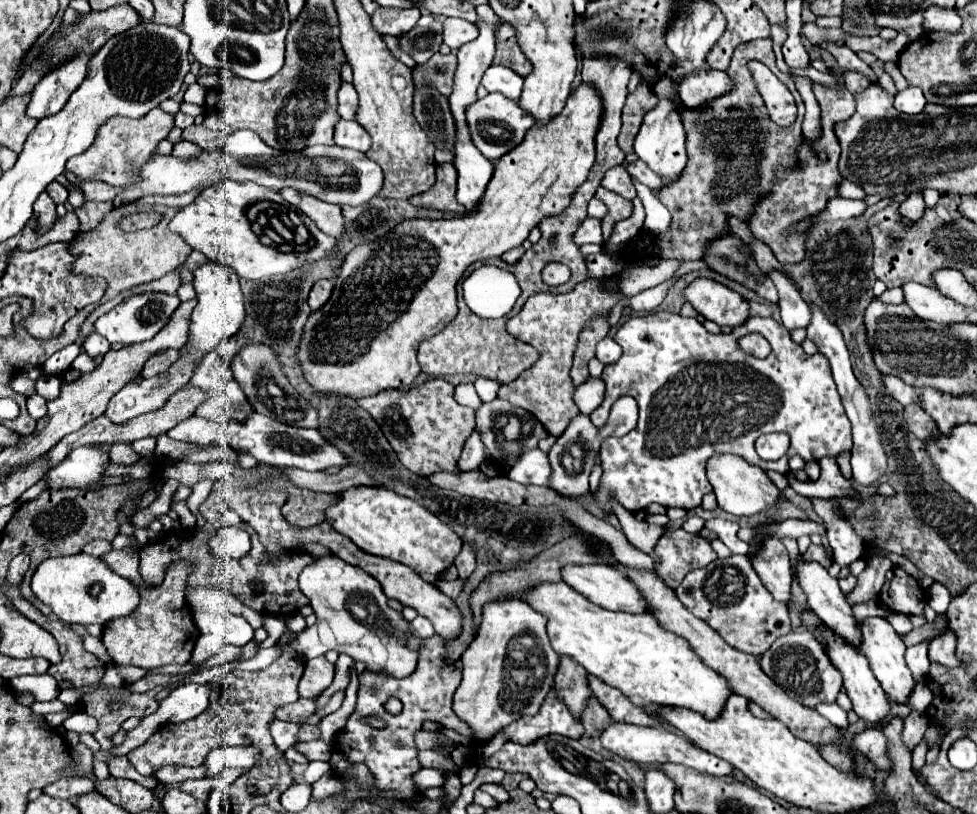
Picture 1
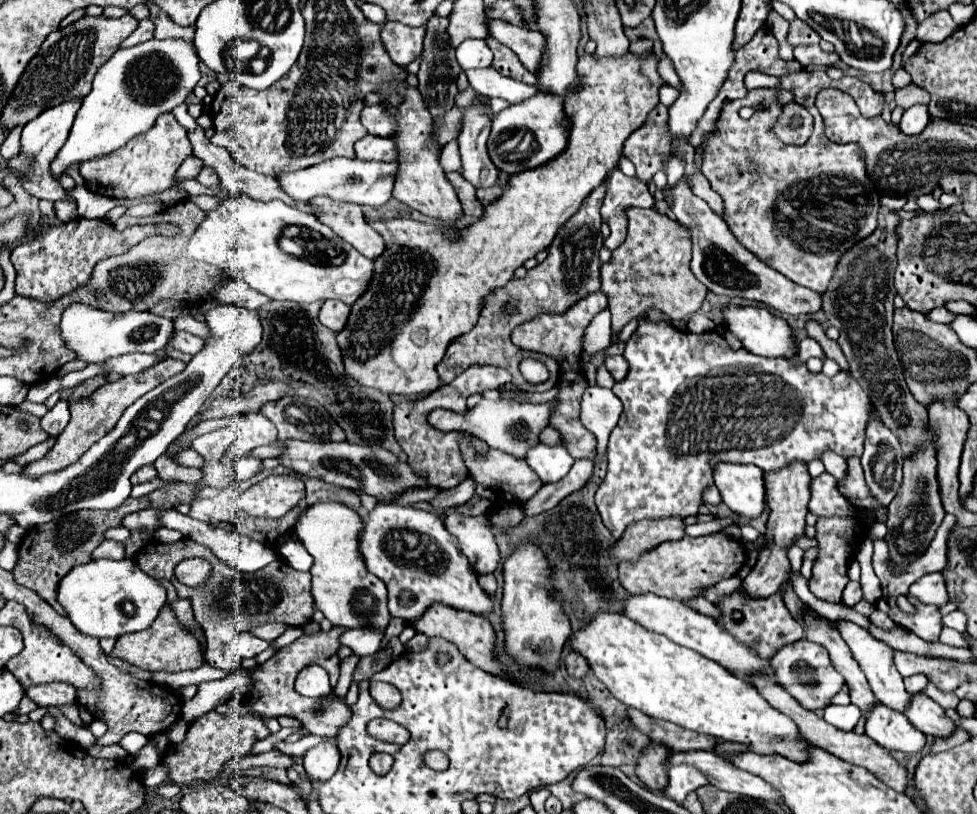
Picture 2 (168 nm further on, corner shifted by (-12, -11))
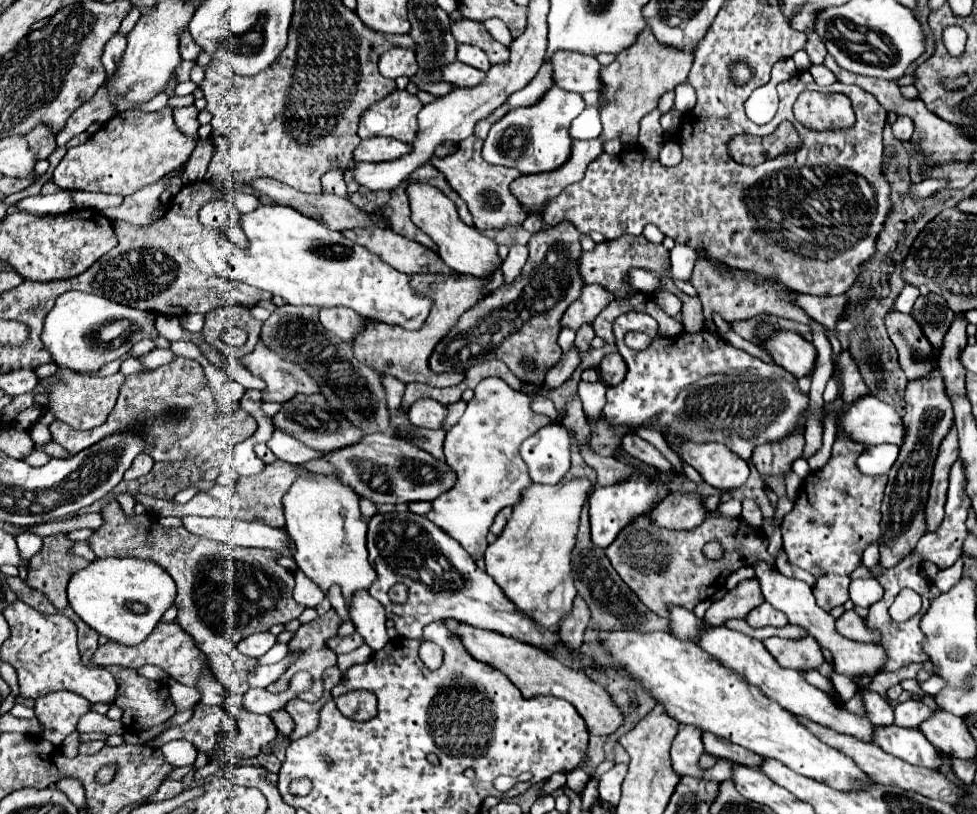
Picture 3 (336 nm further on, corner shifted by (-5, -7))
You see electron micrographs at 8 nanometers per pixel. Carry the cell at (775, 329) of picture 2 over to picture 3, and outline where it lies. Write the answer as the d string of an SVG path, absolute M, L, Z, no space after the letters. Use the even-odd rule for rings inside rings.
M761 325L759 335L765 339L767 351L779 367L797 375L797 379L811 375L815 369L815 347L793 331L775 331L769 325Z

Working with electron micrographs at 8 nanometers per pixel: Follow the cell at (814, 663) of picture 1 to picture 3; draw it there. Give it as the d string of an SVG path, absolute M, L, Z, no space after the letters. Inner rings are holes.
M769 637L763 641L763 645L777 659L777 663L781 667L795 669L799 673L817 669L825 661L819 643L813 637L805 637L805 639L797 639L797 641Z

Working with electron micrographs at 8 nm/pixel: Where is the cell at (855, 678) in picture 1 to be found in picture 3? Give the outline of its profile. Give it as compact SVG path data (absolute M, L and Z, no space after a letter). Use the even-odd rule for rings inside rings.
M897 725L877 727L875 745L885 753L895 755L907 763L921 765L927 769L939 769L943 765L943 753L939 753L919 729L903 729Z

